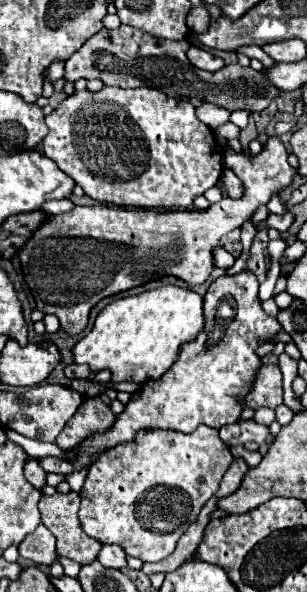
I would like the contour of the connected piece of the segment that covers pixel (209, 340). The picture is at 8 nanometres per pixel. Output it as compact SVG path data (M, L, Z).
M244 270L240 274L222 274L216 278L206 296L204 296L204 330L196 336L196 340L184 344L178 360L166 370L158 380L146 380L140 386L140 392L134 392L130 402L124 406L124 412L116 416L114 424L106 432L96 432L88 436L72 448L72 456L68 460L46 456L40 458L40 466L46 472L56 474L72 474L76 470L84 470L94 454L100 454L118 444L134 442L140 430L180 430L194 432L200 424L220 428L224 424L232 424L242 414L242 396L246 396L246 388L250 388L250 380L254 380L254 372L262 366L256 348L274 342L282 326L278 320L264 312L262 300L258 298L258 278Z

